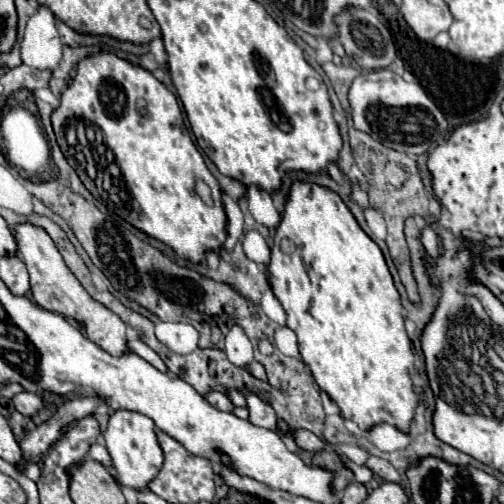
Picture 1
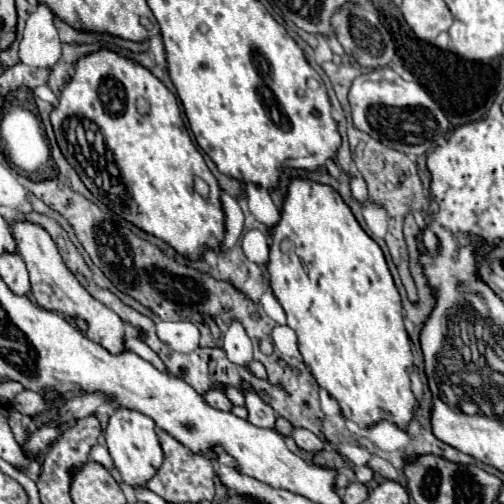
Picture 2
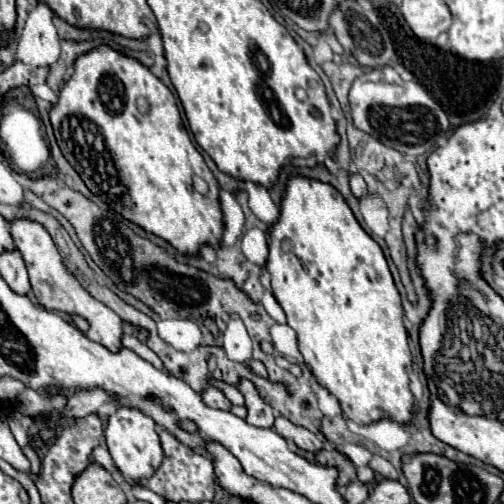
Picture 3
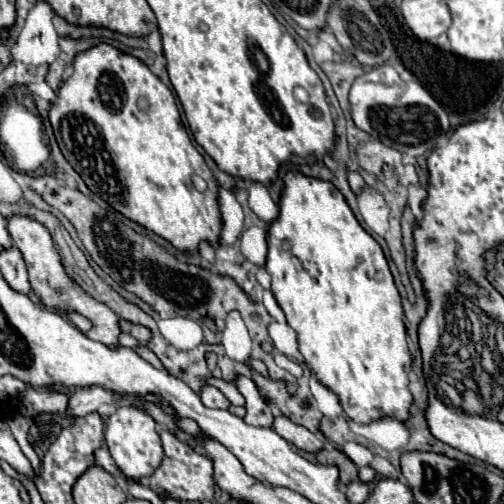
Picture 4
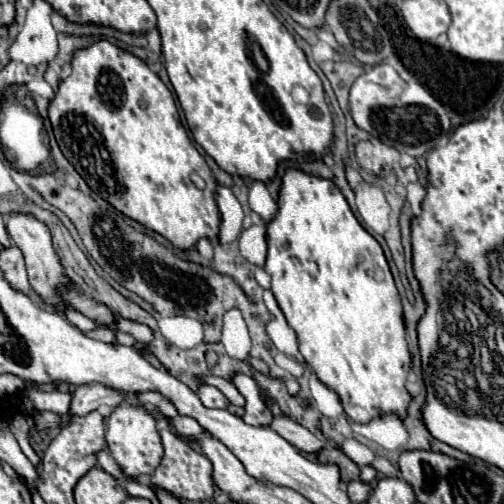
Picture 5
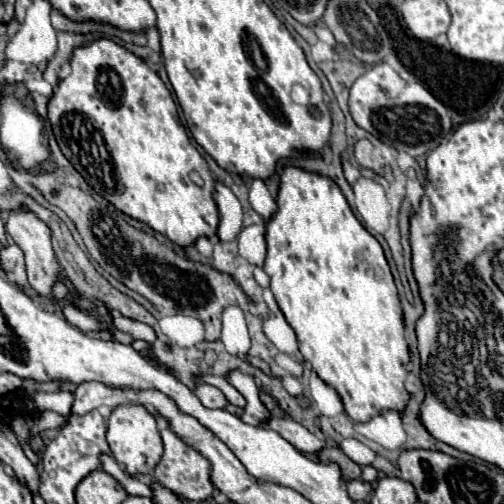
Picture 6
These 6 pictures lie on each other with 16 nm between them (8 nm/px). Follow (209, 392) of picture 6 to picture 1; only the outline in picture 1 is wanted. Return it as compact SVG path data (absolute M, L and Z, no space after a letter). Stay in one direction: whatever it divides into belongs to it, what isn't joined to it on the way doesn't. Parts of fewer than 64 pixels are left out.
M210 392L210 394L206 396L206 400L208 400L214 408L218 408L218 410L222 410L222 412L232 412L232 410L234 410L234 404L232 404L230 398L228 398L226 394L222 394L222 392Z

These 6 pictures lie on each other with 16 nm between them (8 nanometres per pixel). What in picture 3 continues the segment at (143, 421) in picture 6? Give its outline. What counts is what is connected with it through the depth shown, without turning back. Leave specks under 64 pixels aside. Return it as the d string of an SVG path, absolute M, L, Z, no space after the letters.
M120 406L110 416L108 426L104 430L104 438L108 444L110 456L126 484L144 484L144 480L148 480L160 468L164 452L162 452L162 446L160 446L160 440L154 428L156 428L154 420L134 408Z

